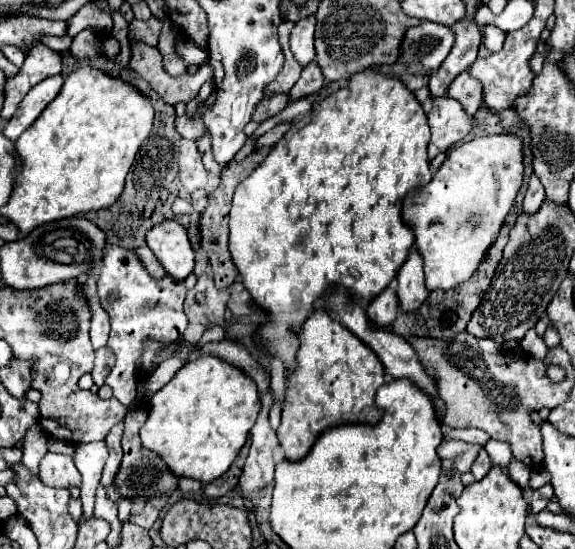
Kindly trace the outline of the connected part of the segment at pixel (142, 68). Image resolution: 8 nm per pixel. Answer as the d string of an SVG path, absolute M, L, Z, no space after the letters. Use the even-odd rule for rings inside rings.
M136 41L131 46L131 56L126 69L138 73L144 83L148 83L158 95L170 103L190 103L200 87L212 79L212 67L208 63L202 63L196 75L182 75L182 77L172 77L163 67L163 57L156 47L146 45L144 41Z

